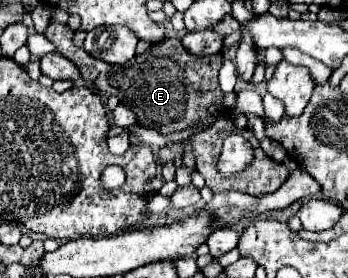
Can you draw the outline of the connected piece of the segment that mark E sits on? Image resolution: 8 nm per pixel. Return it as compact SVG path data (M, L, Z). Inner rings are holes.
M50 20L44 36L56 46L56 52L74 62L84 80L92 82L102 96L118 96L120 104L132 108L138 116L138 124L144 128L154 128L160 134L174 134L180 130L198 124L208 118L208 108L222 108L224 94L218 86L218 70L222 66L220 56L194 58L190 56L178 38L168 38L162 44L150 46L144 54L134 56L122 66L102 64L102 60L94 60L82 48L72 44L72 30L68 24ZM198 88L202 88L202 96L198 96Z

